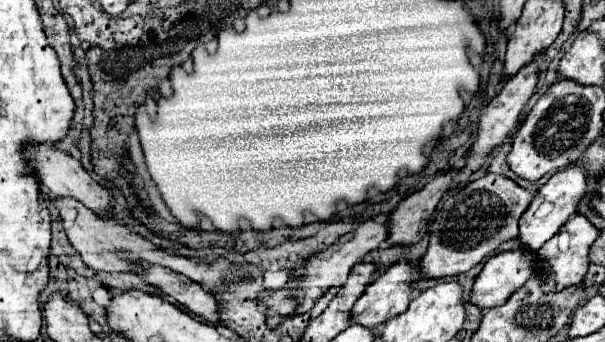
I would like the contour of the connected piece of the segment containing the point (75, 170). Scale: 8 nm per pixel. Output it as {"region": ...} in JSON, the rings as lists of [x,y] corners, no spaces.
{"region":[[[40,145],[40,147],[34,147],[34,149],[28,149],[28,159],[32,161],[36,173],[38,173],[38,179],[40,183],[54,195],[54,197],[74,197],[76,201],[84,203],[86,207],[92,207],[92,211],[96,211],[98,215],[108,215],[112,217],[112,207],[110,207],[110,199],[112,199],[112,191],[100,183],[96,183],[90,173],[80,165],[80,161],[76,161],[74,157],[54,149],[54,147],[46,147],[46,145]]]}

